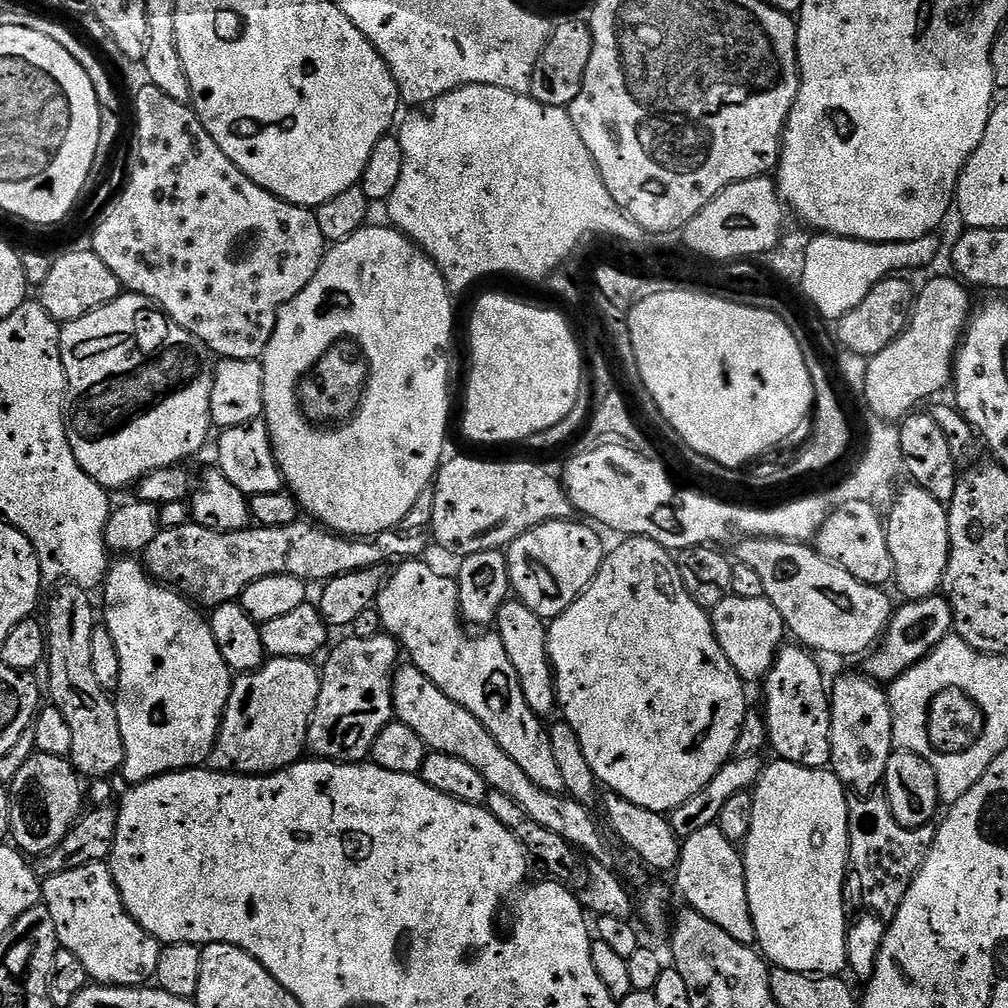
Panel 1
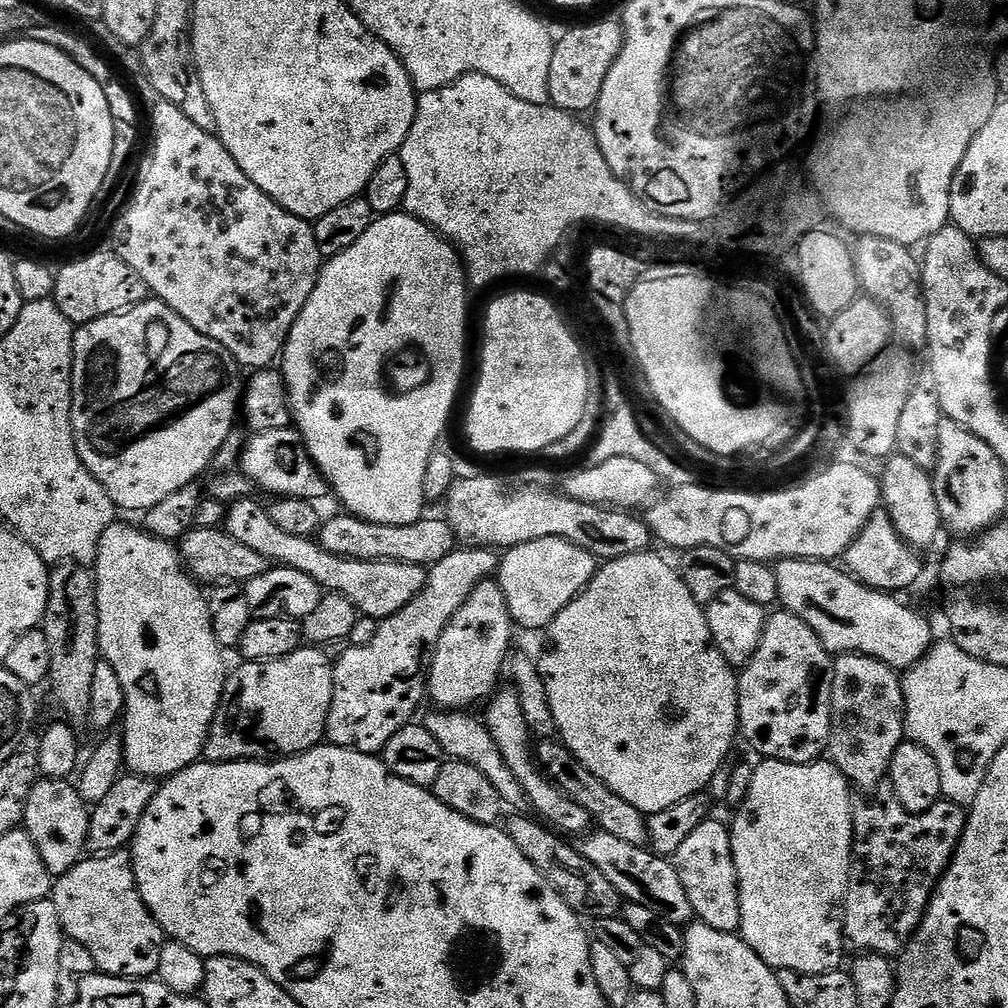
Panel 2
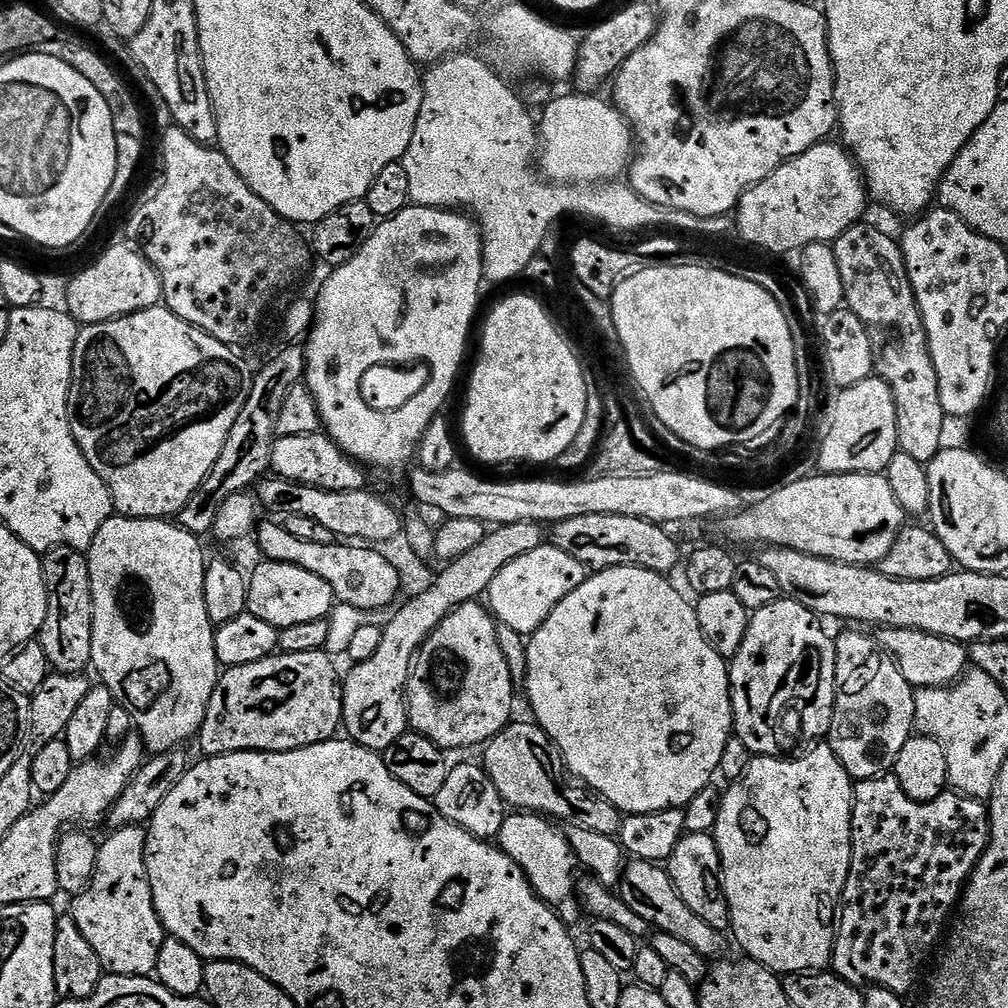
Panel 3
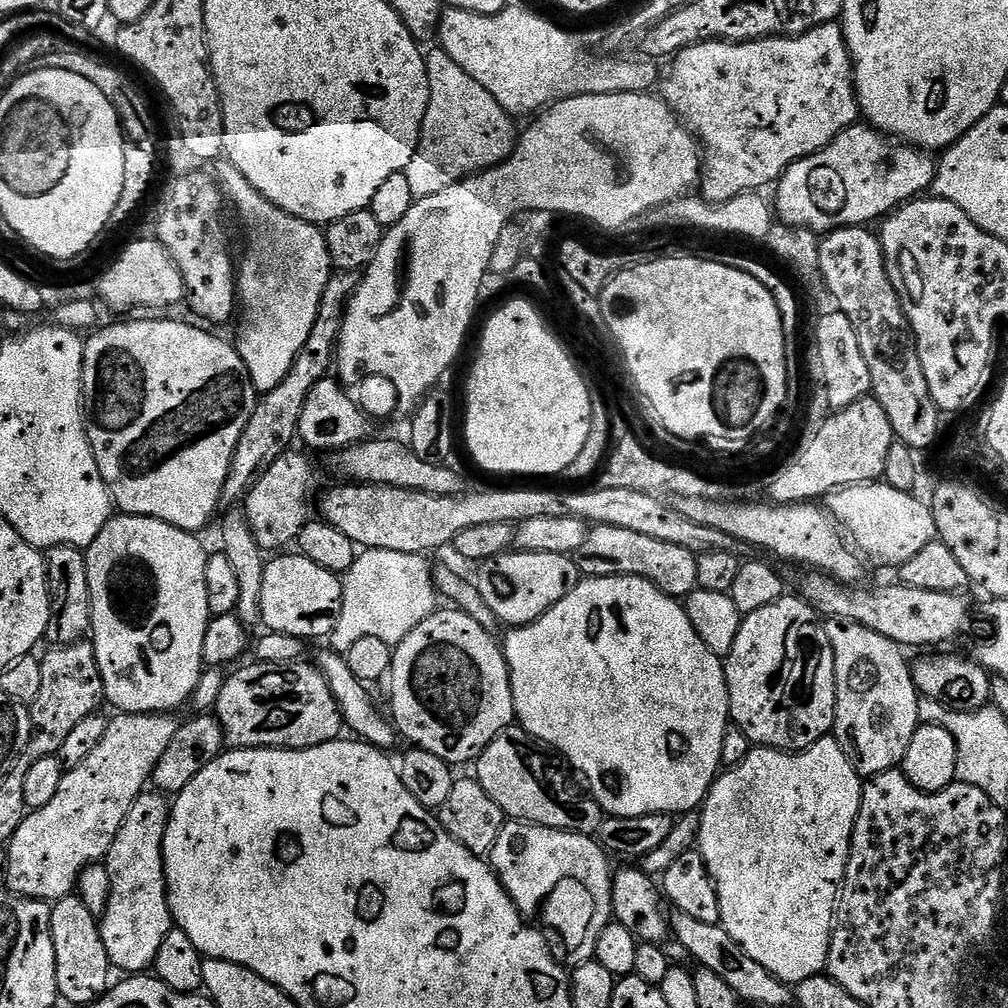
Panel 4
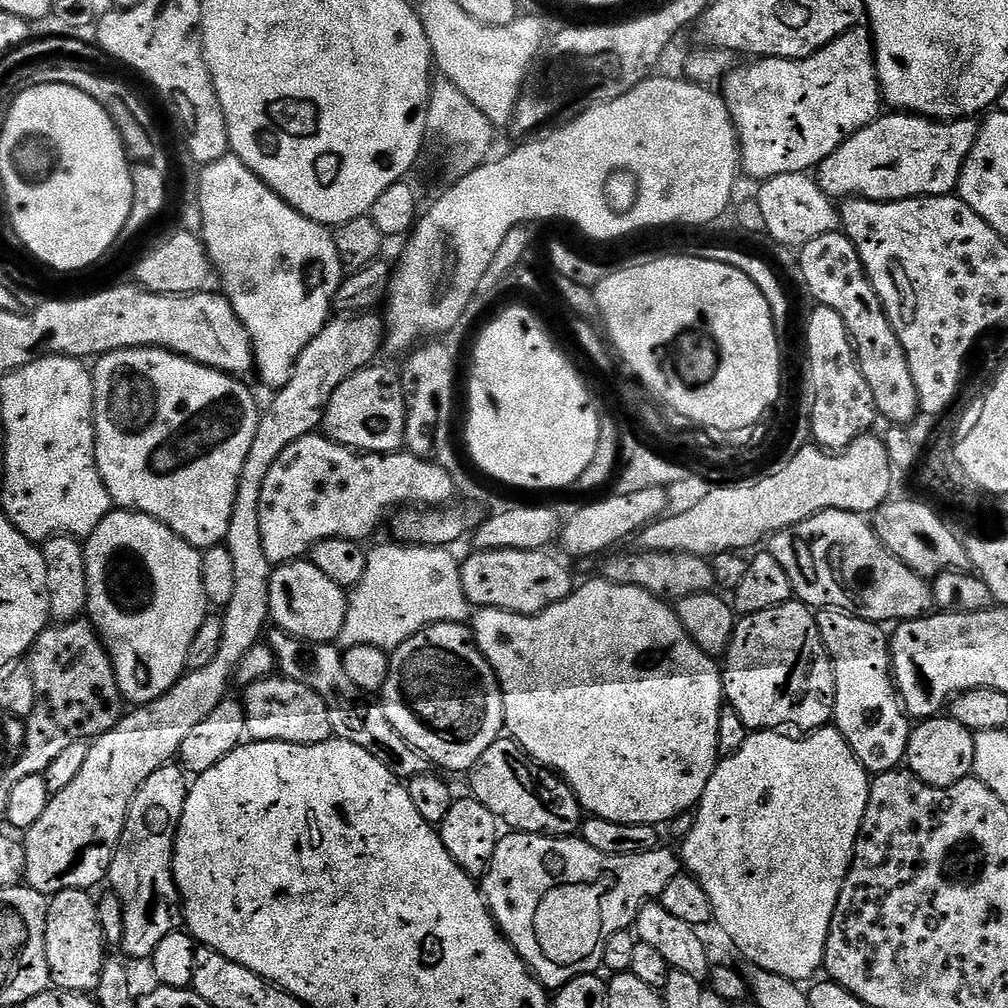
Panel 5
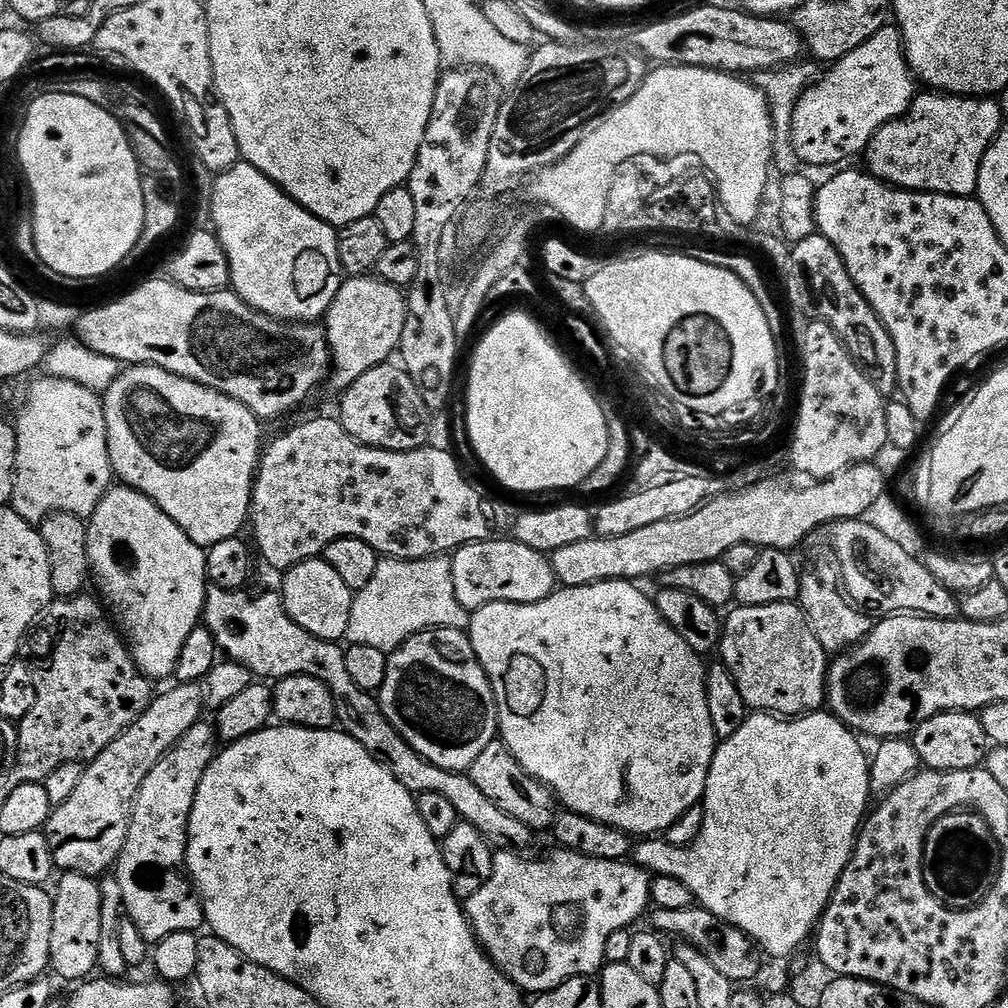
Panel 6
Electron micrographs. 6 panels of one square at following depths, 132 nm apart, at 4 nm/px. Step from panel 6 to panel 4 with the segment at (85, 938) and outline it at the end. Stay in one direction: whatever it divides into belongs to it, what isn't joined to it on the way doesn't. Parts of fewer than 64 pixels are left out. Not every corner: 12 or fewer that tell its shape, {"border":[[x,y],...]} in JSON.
{"border":[[80,900],[51,905],[59,999],[91,1006],[114,969]]}

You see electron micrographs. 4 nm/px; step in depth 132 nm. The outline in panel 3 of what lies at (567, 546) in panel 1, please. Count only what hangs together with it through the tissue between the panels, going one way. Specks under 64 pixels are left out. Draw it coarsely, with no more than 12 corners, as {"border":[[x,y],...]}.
{"border":[[555,546],[498,570],[486,604],[528,638],[589,569]]}

